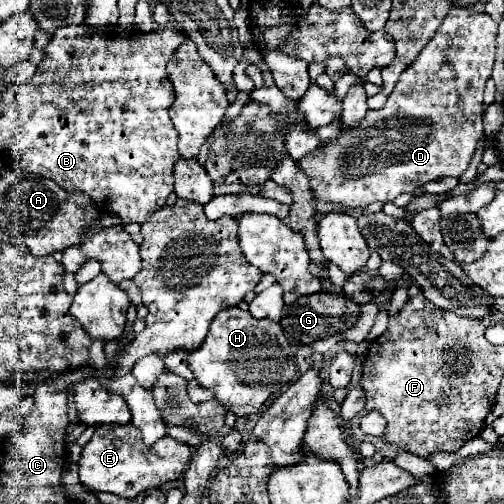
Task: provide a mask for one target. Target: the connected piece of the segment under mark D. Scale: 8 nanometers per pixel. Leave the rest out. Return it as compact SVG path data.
M452 7L430 43L400 75L382 109L374 113L366 111L366 117L352 131L348 131L348 127L340 123L340 133L334 141L296 161L298 169L304 171L310 179L312 195L324 203L366 207L374 201L394 201L400 193L412 193L414 189L440 177L460 177L474 155L478 139L484 133L482 93L486 81L492 77L496 59L496 33L498 23L490 15L476 13L470 7Z

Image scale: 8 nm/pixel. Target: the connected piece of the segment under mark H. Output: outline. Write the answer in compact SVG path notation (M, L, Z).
M238 307L224 309L210 325L208 337L196 353L188 353L188 363L200 387L212 389L226 411L236 417L258 413L262 405L296 377L296 351L286 339L280 323L256 319Z

